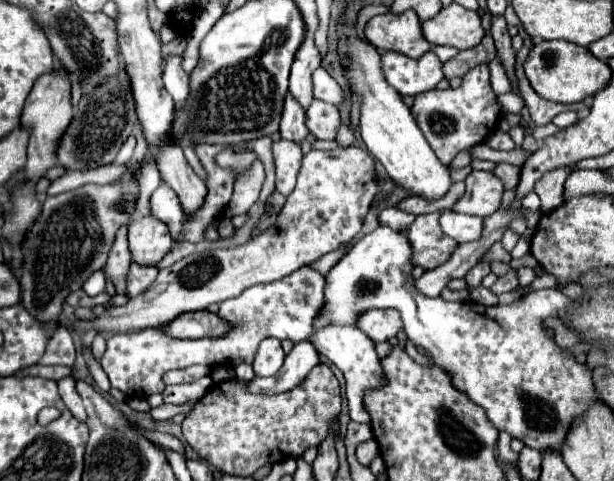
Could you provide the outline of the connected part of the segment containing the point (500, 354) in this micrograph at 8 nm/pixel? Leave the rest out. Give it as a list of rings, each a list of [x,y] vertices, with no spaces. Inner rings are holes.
[[[378,226],[372,234],[364,236],[344,258],[328,272],[326,278],[326,292],[324,292],[324,306],[314,322],[316,328],[322,326],[356,326],[356,320],[366,310],[398,308],[404,320],[406,336],[422,346],[430,360],[442,368],[450,378],[452,386],[464,392],[476,406],[484,408],[490,424],[500,430],[508,432],[512,438],[524,442],[524,446],[534,448],[538,452],[556,450],[560,452],[572,426],[580,420],[584,412],[590,410],[598,402],[594,386],[590,386],[592,372],[584,366],[574,362],[574,358],[564,356],[562,350],[544,334],[542,320],[548,316],[562,316],[566,306],[572,302],[556,288],[534,290],[512,302],[508,306],[494,306],[486,308],[476,302],[449,302],[438,298],[426,298],[418,294],[414,288],[414,280],[410,276],[410,244],[406,234],[394,232],[388,226]]]

